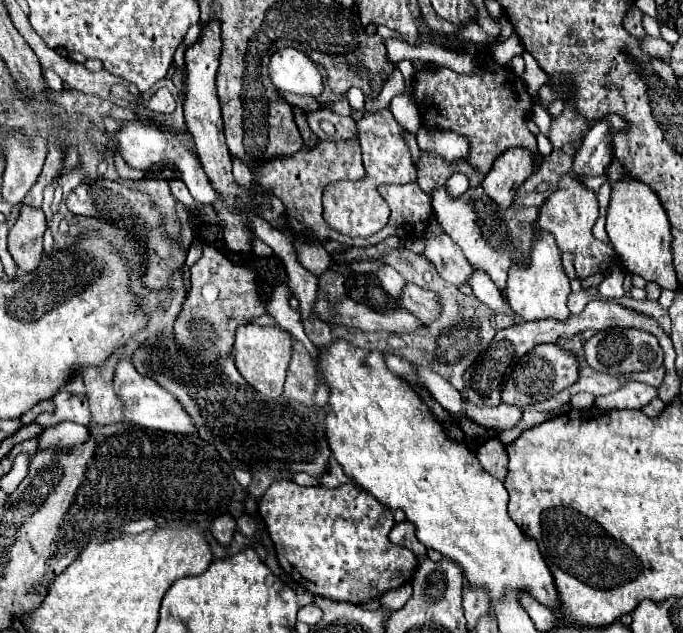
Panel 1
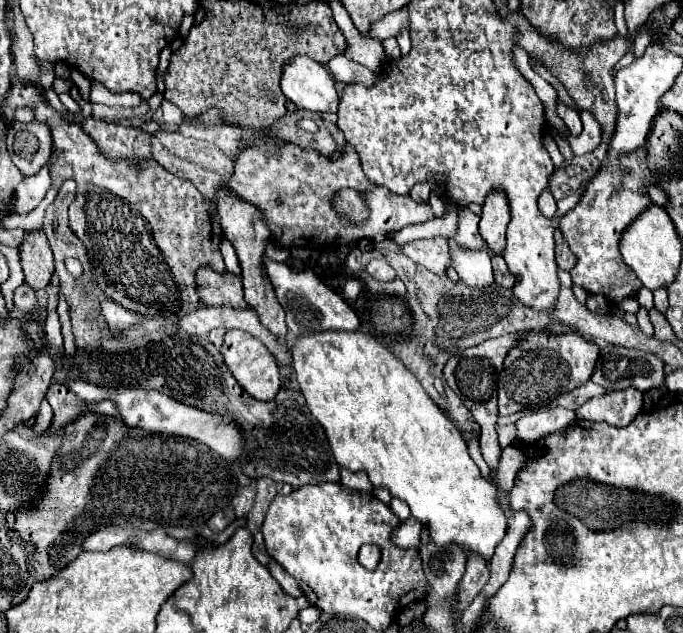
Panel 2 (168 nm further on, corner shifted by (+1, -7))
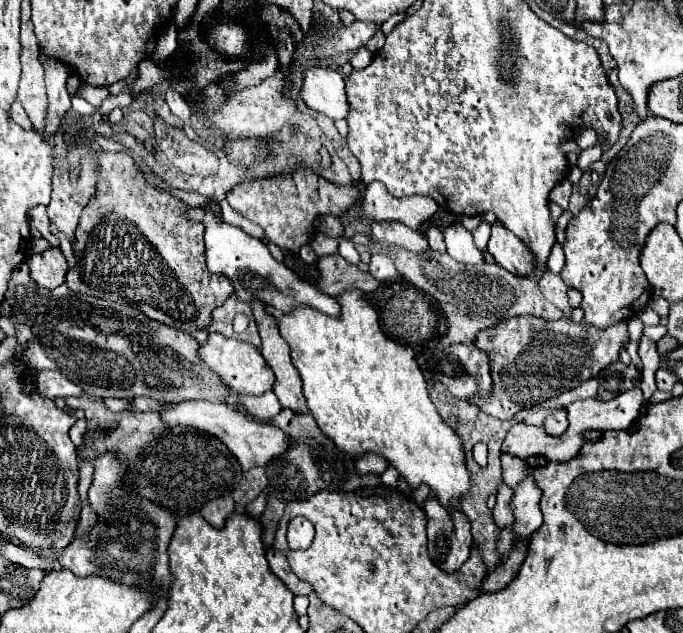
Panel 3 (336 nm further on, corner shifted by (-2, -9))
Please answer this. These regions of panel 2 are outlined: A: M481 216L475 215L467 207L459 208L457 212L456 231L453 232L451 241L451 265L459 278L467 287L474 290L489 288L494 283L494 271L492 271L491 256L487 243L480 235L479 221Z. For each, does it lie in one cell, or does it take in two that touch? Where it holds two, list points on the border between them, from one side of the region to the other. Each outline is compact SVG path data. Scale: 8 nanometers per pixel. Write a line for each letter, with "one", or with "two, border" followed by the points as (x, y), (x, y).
A: two, border (452, 243), (468, 250), (487, 249)

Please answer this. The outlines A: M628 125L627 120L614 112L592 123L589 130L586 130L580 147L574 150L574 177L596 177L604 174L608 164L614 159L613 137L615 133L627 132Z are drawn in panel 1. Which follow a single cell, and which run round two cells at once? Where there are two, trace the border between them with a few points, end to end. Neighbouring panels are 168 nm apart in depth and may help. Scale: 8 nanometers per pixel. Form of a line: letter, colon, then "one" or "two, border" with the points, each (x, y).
A: one

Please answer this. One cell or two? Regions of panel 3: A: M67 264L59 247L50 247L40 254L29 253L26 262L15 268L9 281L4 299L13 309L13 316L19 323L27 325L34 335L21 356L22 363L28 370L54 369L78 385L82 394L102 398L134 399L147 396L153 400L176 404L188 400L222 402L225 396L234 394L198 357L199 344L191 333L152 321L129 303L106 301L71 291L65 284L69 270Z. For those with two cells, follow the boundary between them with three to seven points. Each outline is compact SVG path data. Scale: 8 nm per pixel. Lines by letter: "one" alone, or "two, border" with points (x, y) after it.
A: two, border (27, 262), (29, 275), (43, 288), (52, 289), (64, 283)

